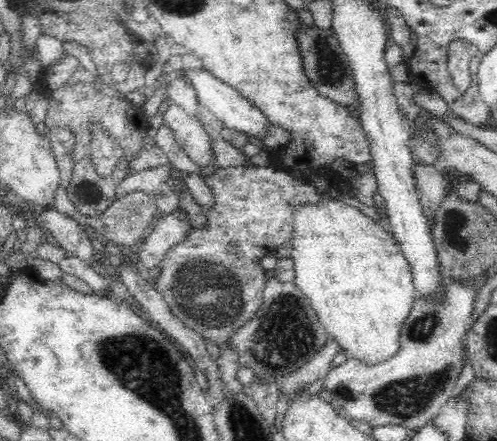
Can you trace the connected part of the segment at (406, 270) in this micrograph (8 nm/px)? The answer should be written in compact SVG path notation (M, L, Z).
M319 196L318 203L308 203L302 206L295 207L294 212L294 234L291 237L291 243L293 246L291 257L294 260L295 268L295 285L301 290L302 294L305 294L313 309L319 316L319 321L326 329L329 336L332 336L338 343L340 350L346 352L348 357L356 358L360 363L365 366L376 366L376 364L384 364L388 362L390 358L394 358L400 348L399 334L401 333L403 323L408 318L410 311L414 308L414 303L418 300L415 286L412 280L411 266L407 264L406 257L403 256L402 249L399 248L399 244L392 237L388 228L384 223L373 222L368 216L365 216L356 207L350 206L339 200L323 200Z

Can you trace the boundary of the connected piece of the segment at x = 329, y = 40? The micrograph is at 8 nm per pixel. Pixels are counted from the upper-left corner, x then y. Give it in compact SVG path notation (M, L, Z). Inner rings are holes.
M302 25L297 34L297 41L301 50L306 77L314 85L316 91L334 103L352 109L357 98L353 73L334 31L331 28L326 30Z

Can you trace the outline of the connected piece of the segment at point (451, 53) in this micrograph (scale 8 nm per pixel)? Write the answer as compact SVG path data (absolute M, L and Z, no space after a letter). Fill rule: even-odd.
M452 41L449 44L447 69L449 77L459 92L468 92L472 84L471 62L477 54L477 49L466 41Z

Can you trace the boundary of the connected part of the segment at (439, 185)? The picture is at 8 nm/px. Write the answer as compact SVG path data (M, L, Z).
M435 165L413 166L417 193L422 205L422 211L427 221L432 224L436 220L436 212L446 196L446 179L444 173L438 171Z

